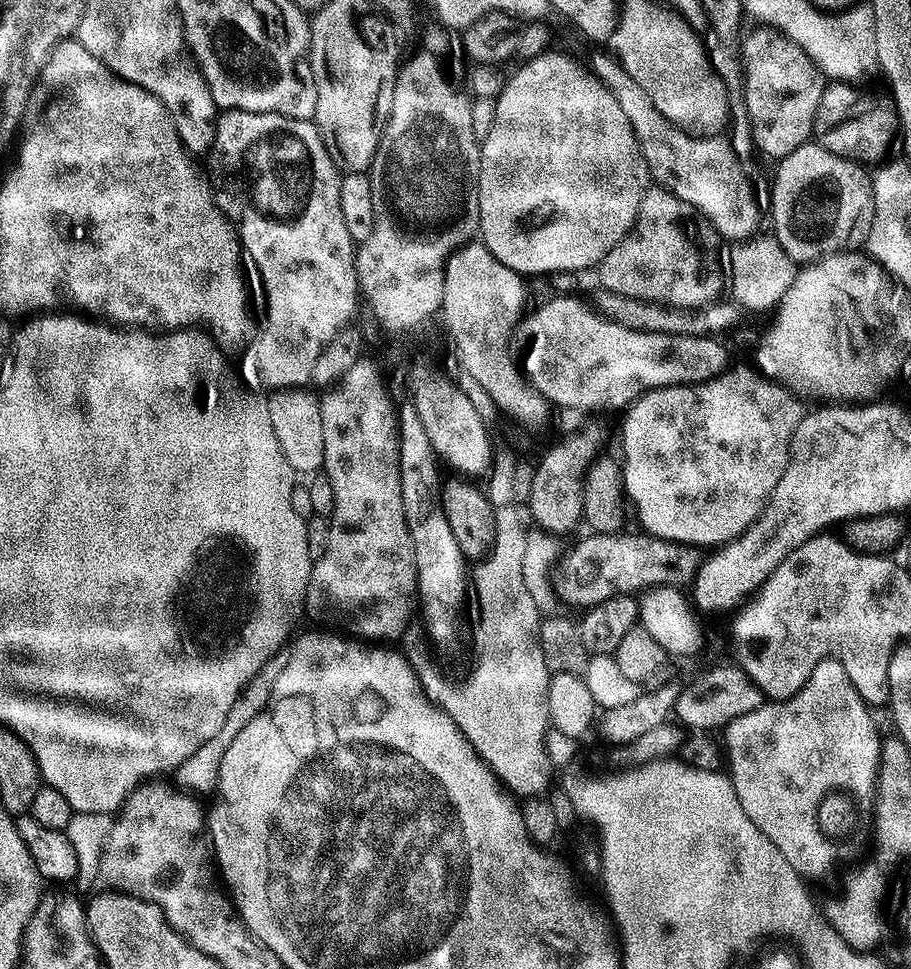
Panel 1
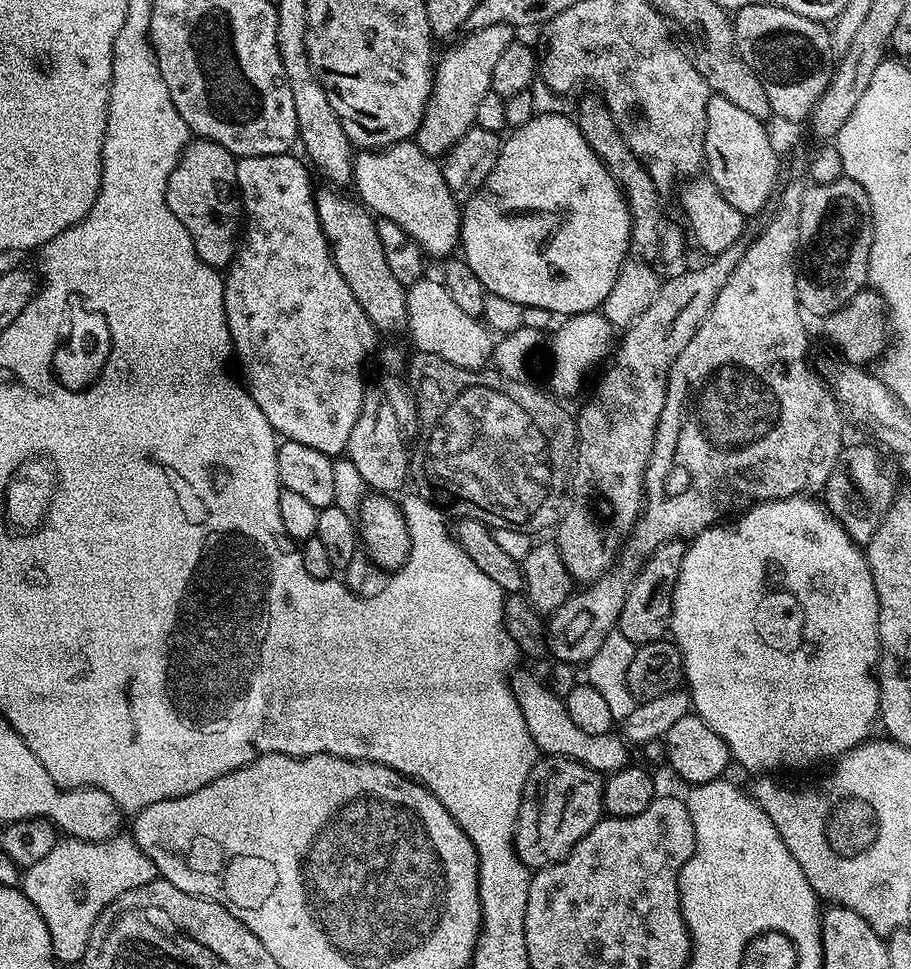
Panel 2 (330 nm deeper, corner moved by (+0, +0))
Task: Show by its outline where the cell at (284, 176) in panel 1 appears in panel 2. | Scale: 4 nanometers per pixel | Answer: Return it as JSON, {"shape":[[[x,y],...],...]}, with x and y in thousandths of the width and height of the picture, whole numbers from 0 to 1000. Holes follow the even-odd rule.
{"shape":[[[325,159],[266,161],[259,166],[259,192],[266,207],[266,219],[270,224],[270,234],[266,239],[266,251],[262,253],[259,266],[250,273],[246,285],[248,332],[255,346],[258,370],[261,376],[263,372],[263,380],[268,383],[267,395],[279,411],[283,423],[288,423],[288,427],[292,427],[292,436],[296,436],[300,444],[311,453],[332,456],[332,460],[345,460],[345,464],[369,473],[381,463],[384,456],[384,444],[389,444],[389,436],[393,436],[393,427],[400,418],[402,399],[400,400],[398,394],[395,393],[395,383],[400,380],[400,370],[404,366],[407,368],[414,358],[415,344],[408,337],[406,328],[402,328],[397,316],[393,316],[393,308],[389,308],[384,295],[380,295],[380,291],[367,270],[364,257],[360,255],[360,248],[356,245],[356,238],[349,229],[345,193],[342,194],[342,186],[338,183],[339,170],[328,160],[326,161]]]}

